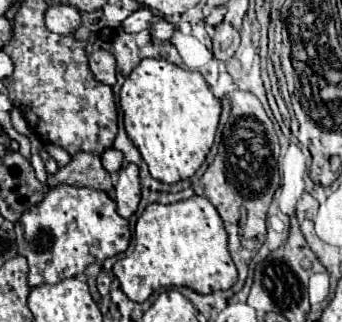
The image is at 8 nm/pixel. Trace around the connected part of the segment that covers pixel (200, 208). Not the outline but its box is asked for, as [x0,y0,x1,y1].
[113,196,237,302]

